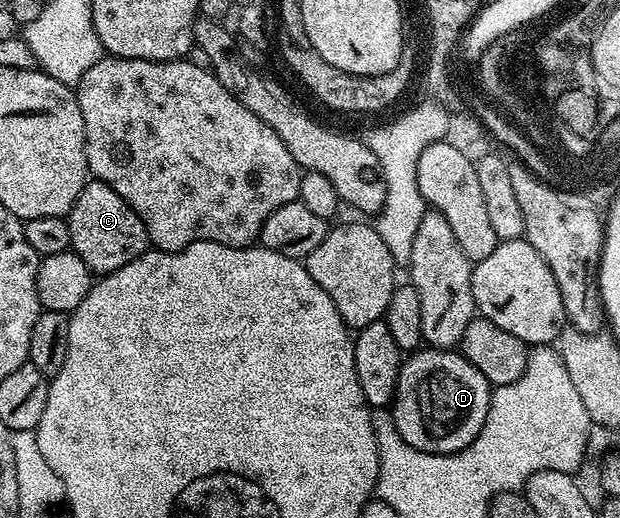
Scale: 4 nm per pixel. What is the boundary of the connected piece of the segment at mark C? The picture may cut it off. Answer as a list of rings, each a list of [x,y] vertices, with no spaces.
[[[89,180],[84,184],[66,220],[71,249],[85,260],[92,275],[117,272],[117,268],[125,268],[129,260],[137,260],[137,256],[149,248],[147,229],[141,224],[137,212],[133,212],[133,208],[129,208],[129,204],[125,204],[125,200],[121,200],[121,196],[104,182]]]

